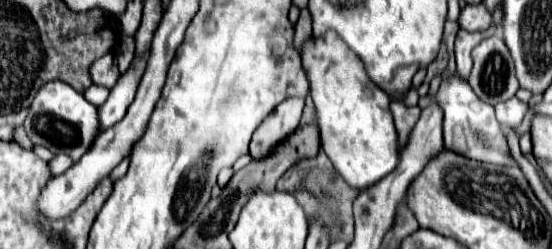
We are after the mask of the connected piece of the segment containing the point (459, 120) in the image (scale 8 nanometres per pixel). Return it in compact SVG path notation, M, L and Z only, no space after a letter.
M457 72L443 78L439 90L435 94L427 94L419 100L419 108L437 104L443 110L443 136L445 136L445 148L451 152L457 152L461 156L473 158L473 160L485 160L493 164L515 164L513 158L501 156L497 148L505 144L505 134L501 132L501 126L495 120L495 112L491 104L485 104L479 100L479 96L469 88L467 80L461 78Z

